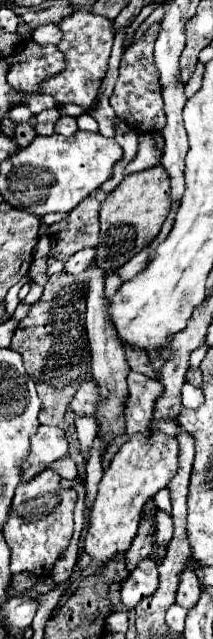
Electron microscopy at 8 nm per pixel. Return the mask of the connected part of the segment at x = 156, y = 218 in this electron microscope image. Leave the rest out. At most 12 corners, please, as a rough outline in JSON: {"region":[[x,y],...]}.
{"region":[[161,165],[127,175],[101,205],[99,267],[125,265],[169,215]]}

